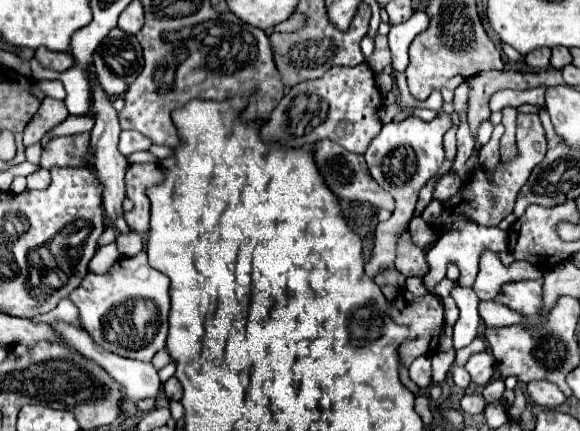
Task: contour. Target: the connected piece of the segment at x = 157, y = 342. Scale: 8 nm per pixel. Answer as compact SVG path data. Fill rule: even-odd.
M141 250L133 258L119 258L107 274L93 274L89 272L81 286L77 286L71 294L69 300L77 306L79 310L79 322L83 330L91 334L91 338L103 346L109 352L115 352L125 358L141 360L141 362L151 362L153 356L165 348L165 338L167 338L167 316L169 316L169 280L161 272L149 266L147 262L147 252ZM131 300L149 300L157 306L161 314L161 324L153 340L145 340L139 336L135 326L129 320L129 304Z

